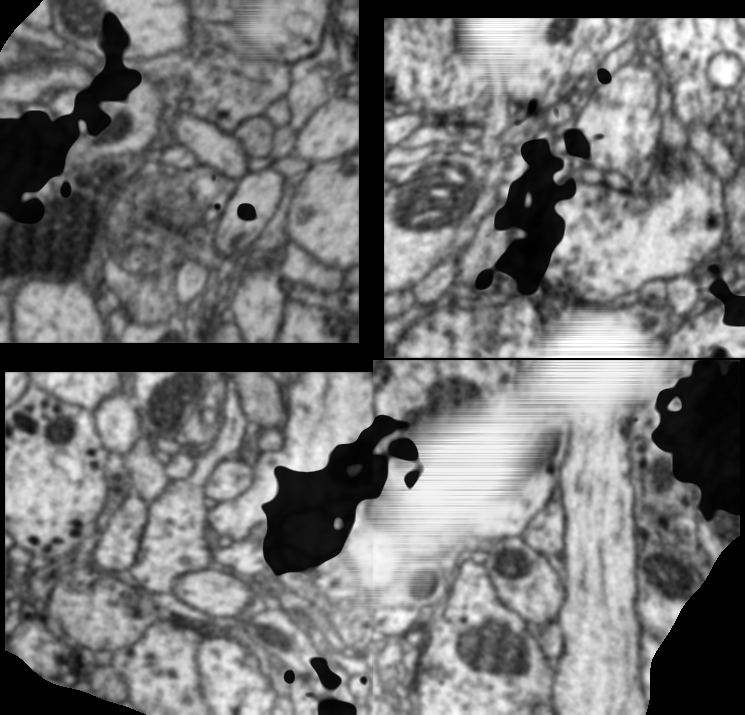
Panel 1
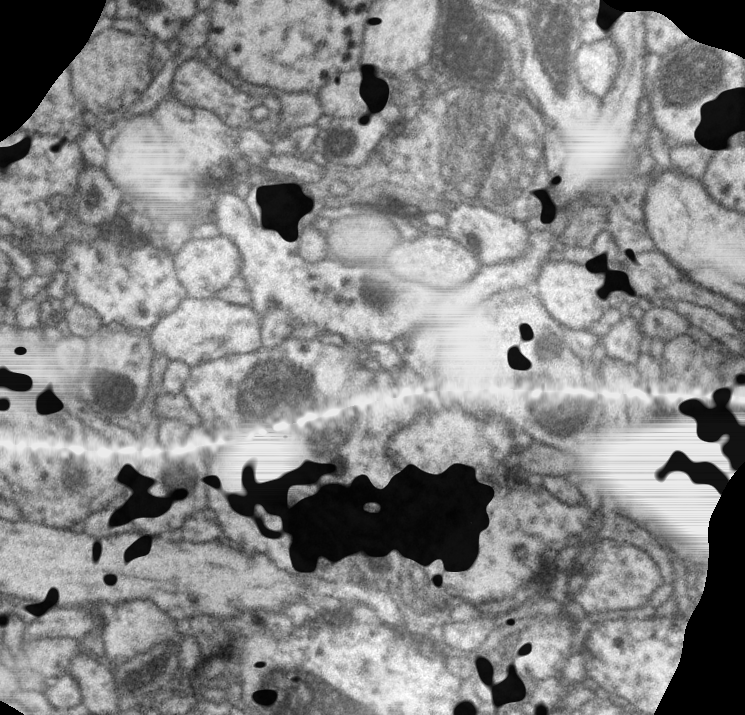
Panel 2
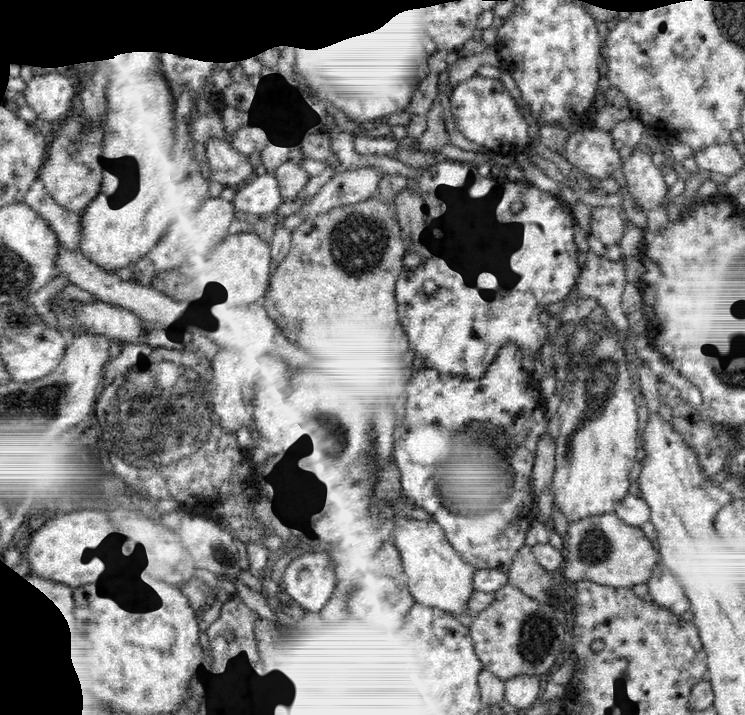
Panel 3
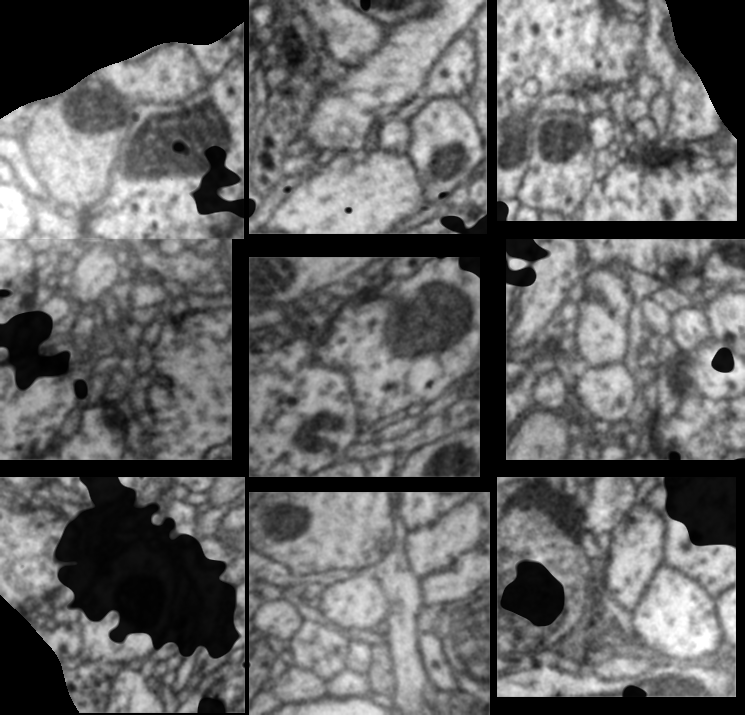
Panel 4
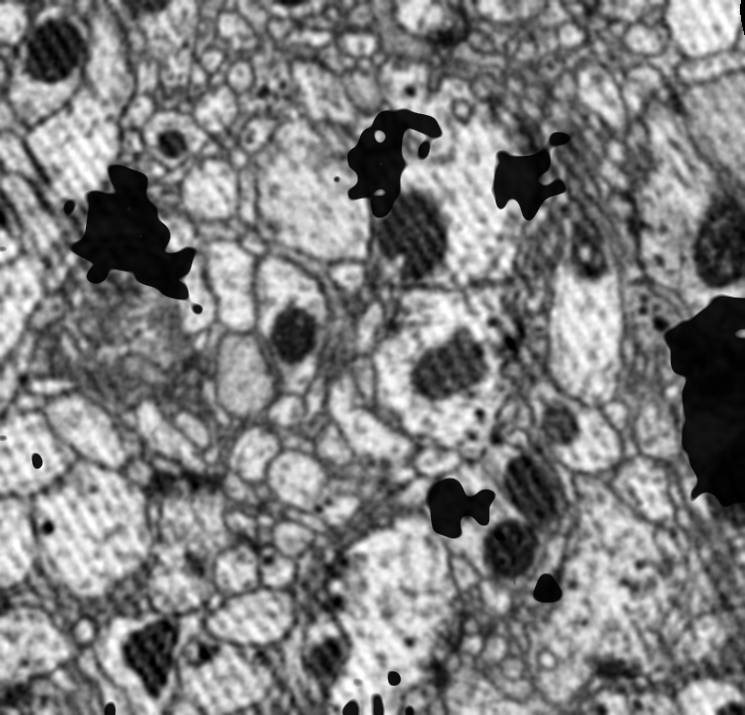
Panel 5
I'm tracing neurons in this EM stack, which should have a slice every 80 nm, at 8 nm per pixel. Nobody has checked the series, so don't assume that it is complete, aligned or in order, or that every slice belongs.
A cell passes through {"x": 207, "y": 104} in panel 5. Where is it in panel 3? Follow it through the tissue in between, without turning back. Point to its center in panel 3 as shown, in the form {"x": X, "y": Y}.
{"x": 263, "y": 196}

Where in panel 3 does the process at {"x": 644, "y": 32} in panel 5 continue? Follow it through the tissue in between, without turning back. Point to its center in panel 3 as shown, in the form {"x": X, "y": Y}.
{"x": 723, "y": 159}

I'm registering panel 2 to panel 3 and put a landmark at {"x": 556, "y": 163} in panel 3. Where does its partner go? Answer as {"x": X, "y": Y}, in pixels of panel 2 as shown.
{"x": 545, "y": 612}

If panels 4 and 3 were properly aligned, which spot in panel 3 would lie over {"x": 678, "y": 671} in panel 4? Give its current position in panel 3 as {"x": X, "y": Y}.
{"x": 15, "y": 527}

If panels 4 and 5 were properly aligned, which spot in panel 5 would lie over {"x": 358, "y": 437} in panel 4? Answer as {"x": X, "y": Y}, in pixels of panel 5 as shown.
{"x": 395, "y": 272}

